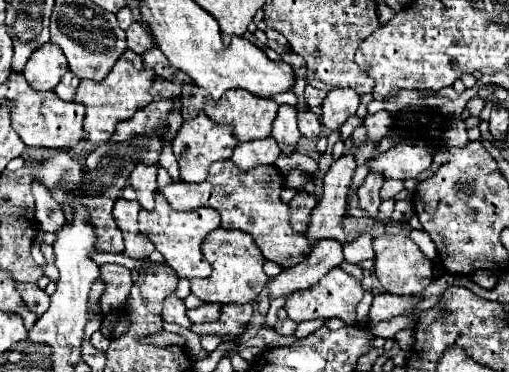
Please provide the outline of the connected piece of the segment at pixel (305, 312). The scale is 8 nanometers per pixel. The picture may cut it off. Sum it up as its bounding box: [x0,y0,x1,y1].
[285,268,363,324]

